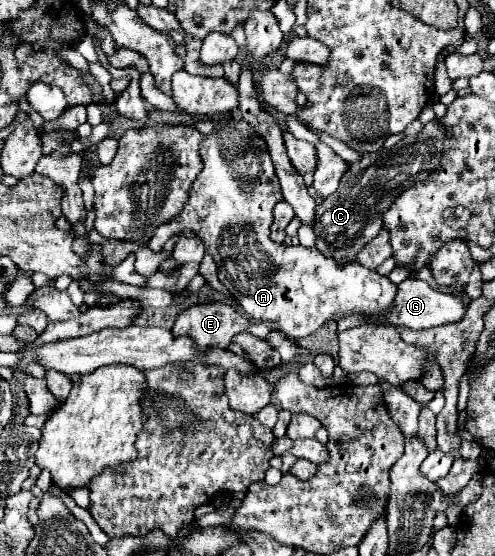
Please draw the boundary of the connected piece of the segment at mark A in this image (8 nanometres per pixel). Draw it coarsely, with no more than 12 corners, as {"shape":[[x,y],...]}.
{"shape":[[241,118],[201,142],[183,228],[249,320],[295,340],[397,286],[317,248],[273,244],[283,196]]}

